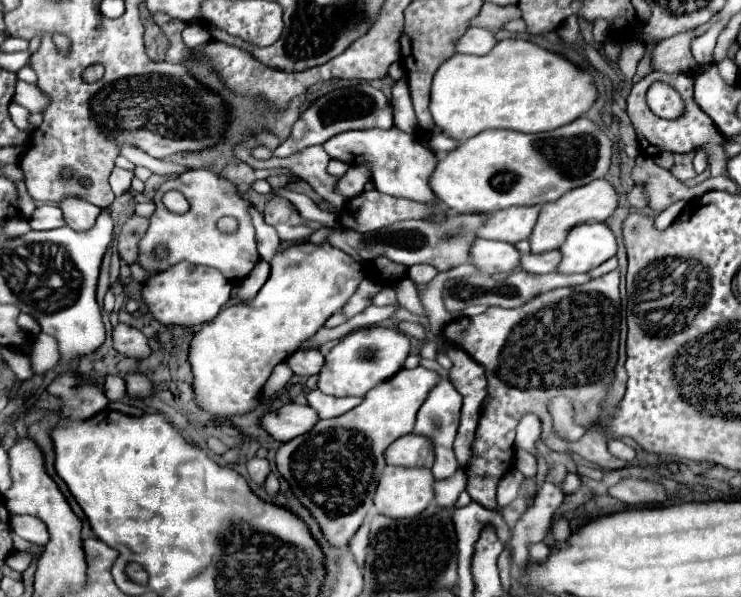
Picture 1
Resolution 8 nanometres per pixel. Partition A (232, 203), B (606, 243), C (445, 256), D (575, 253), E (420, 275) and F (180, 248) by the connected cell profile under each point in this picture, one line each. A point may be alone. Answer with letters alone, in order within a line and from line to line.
A F
B D
C
E

